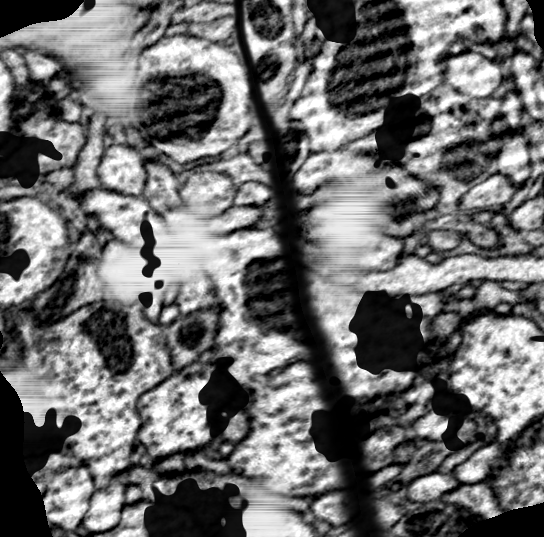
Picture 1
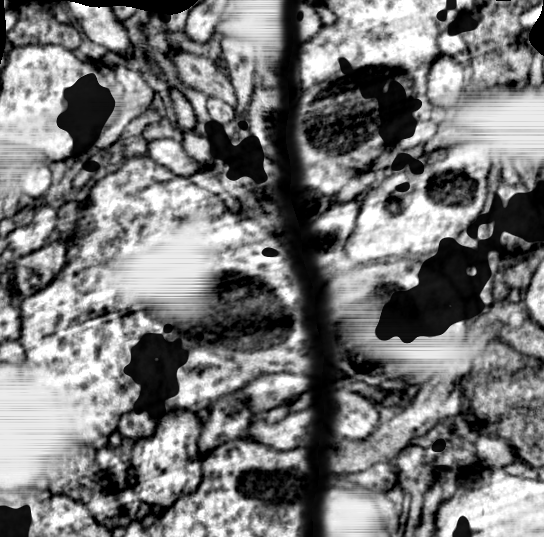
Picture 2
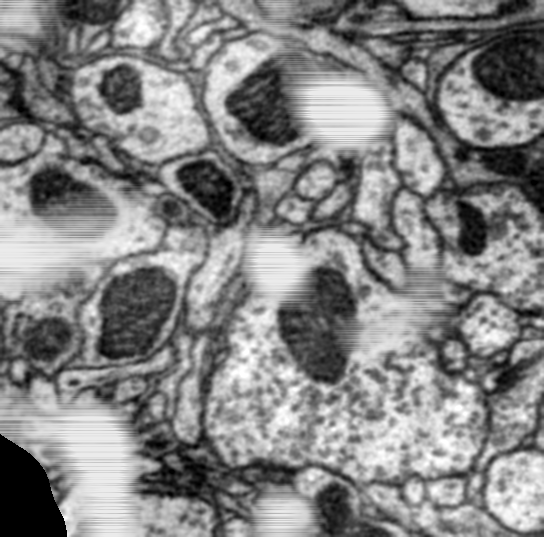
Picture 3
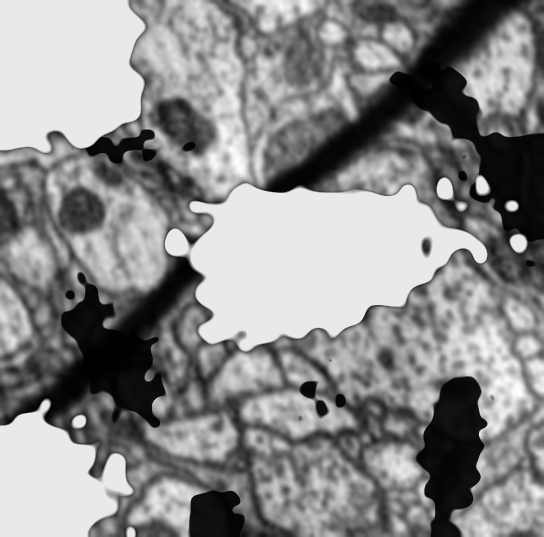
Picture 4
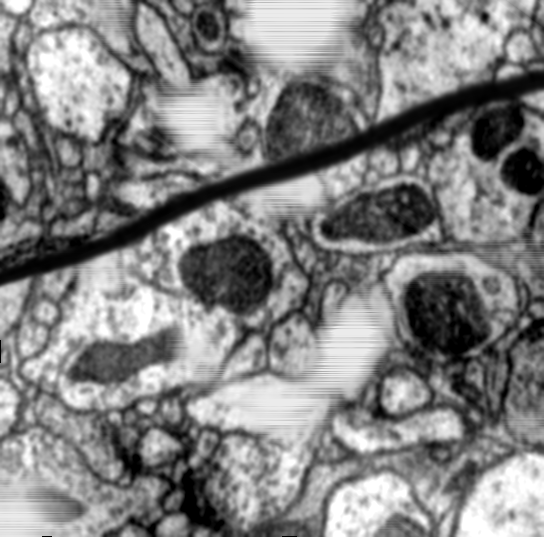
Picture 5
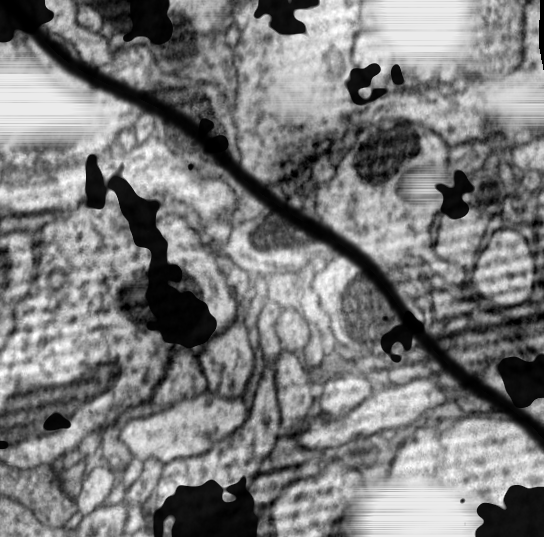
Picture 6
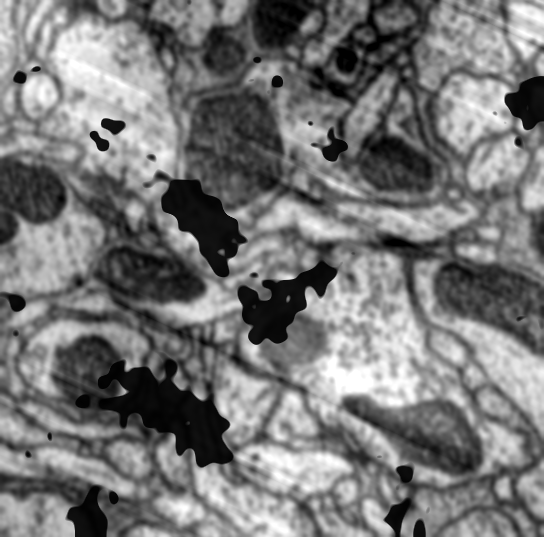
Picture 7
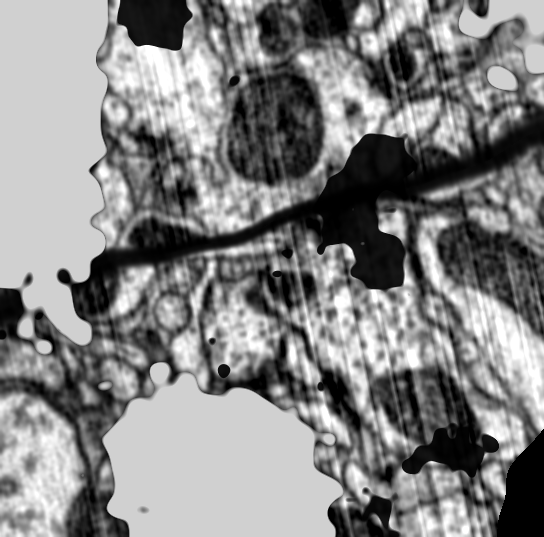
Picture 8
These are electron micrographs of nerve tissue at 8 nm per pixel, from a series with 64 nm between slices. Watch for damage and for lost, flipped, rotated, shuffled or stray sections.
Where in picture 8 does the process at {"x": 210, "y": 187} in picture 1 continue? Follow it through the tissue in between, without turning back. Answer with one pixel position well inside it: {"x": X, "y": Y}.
{"x": 173, "y": 312}

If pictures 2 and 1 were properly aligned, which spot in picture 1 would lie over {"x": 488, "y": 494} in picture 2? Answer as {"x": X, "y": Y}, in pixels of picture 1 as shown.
{"x": 3, "y": 102}

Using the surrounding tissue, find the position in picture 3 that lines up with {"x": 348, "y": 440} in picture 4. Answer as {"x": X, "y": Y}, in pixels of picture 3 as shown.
{"x": 461, "y": 293}

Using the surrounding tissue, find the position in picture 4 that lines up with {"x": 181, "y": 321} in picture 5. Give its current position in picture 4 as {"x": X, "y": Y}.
{"x": 378, "y": 339}

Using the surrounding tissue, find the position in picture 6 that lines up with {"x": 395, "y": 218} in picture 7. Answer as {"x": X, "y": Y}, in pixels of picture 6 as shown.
{"x": 51, "y": 188}

